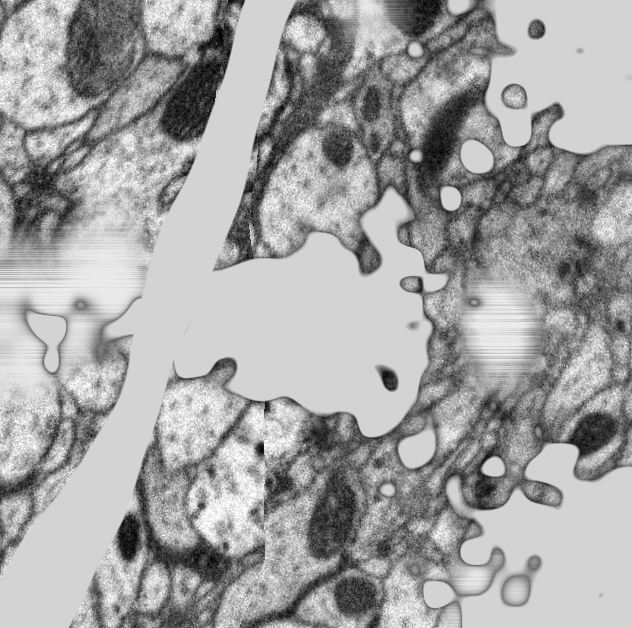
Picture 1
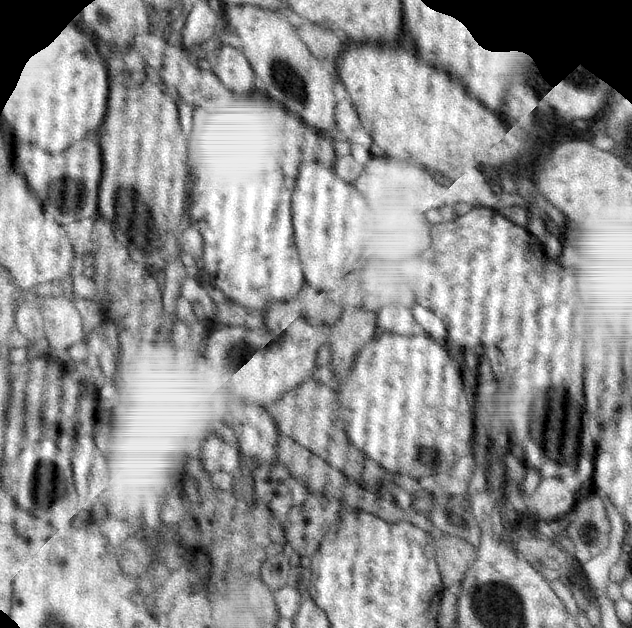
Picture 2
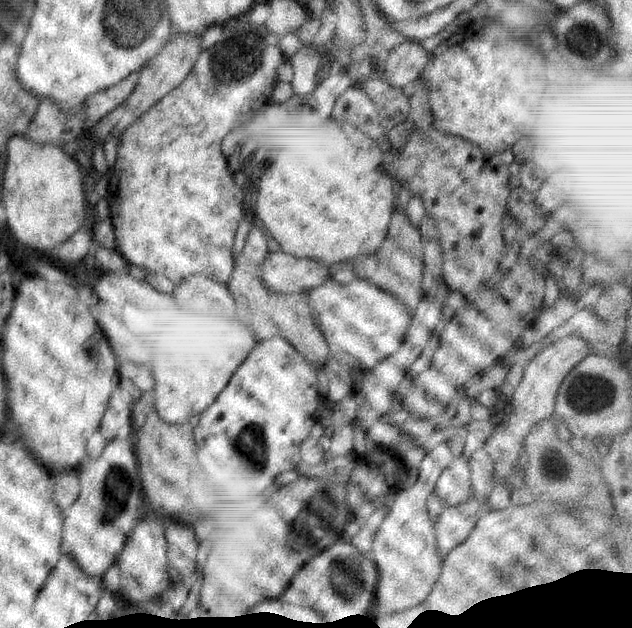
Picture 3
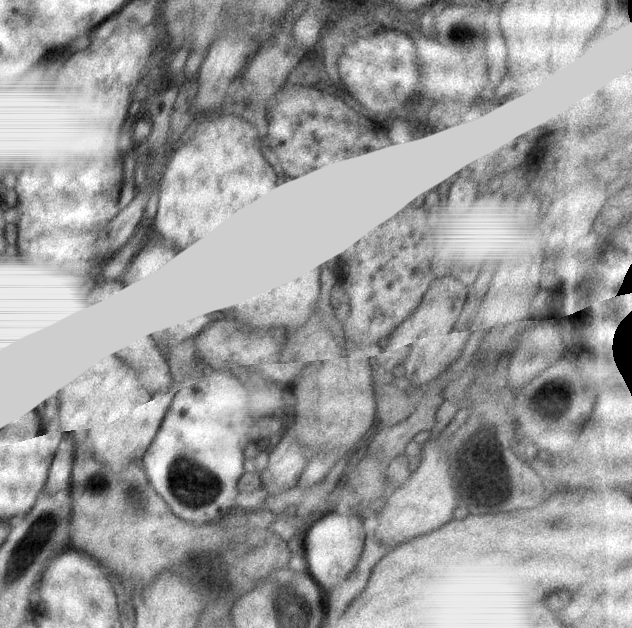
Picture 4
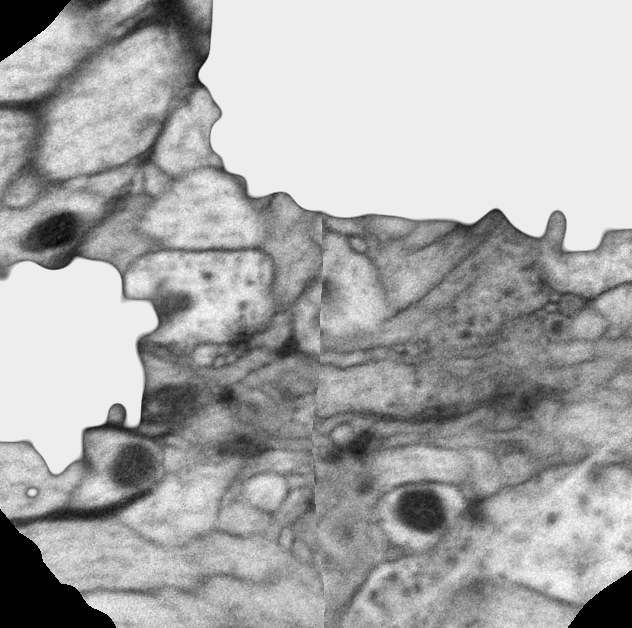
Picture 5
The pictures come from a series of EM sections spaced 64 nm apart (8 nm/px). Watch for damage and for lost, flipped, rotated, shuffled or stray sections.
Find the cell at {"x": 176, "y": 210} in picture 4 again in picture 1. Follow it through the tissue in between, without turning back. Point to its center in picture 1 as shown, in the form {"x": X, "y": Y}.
{"x": 321, "y": 201}

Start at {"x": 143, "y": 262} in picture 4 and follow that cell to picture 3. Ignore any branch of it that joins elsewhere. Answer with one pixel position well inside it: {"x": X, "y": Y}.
{"x": 281, "y": 273}

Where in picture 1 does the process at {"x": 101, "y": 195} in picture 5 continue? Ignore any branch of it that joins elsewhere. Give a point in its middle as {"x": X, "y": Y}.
{"x": 58, "y": 454}

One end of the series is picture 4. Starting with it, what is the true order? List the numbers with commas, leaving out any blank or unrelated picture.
4, 3, 5, 2, 1

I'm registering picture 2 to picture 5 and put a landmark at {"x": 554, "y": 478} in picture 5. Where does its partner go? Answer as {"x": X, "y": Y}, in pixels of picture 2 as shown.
{"x": 127, "y": 591}

